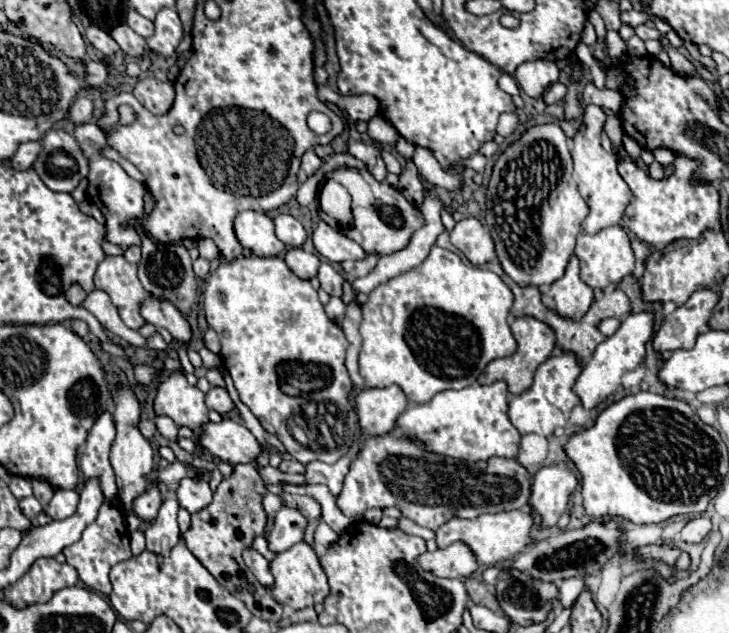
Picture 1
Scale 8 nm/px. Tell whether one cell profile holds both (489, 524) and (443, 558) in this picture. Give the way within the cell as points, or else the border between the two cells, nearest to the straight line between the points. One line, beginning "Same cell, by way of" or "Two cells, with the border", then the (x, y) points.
Two cells, with the border (439, 548), (445, 549), (458, 541), (464, 542), (472, 549), (481, 566)

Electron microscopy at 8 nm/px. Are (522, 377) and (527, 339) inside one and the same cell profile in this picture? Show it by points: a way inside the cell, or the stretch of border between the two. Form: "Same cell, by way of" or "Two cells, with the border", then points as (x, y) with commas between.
Same cell, by way of (528, 358)

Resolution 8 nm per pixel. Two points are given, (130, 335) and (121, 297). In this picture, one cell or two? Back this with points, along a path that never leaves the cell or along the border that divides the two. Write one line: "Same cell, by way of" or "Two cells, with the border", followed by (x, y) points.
Two cells, with the border (95, 288), (101, 289), (109, 295), (126, 327), (139, 331)

